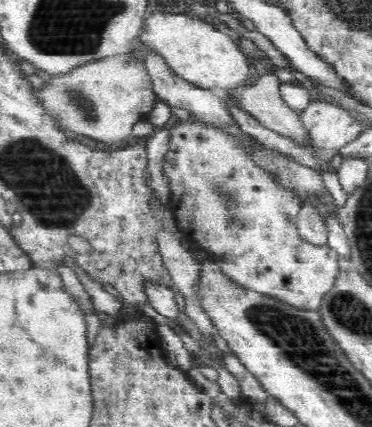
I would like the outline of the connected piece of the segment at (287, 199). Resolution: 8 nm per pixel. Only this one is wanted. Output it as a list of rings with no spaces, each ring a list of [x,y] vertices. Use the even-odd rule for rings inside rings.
[[[183,120],[182,123],[174,125],[168,130],[167,148],[160,161],[160,174],[169,189],[169,203],[167,209],[175,222],[175,229],[183,237],[193,242],[195,246],[206,254],[217,266],[218,269],[231,279],[238,287],[253,291],[254,294],[263,295],[265,298],[275,299],[285,306],[298,311],[317,311],[321,304],[322,296],[334,285],[338,268],[339,255],[328,245],[317,246],[304,239],[298,231],[296,219],[298,217],[303,201],[301,195],[295,189],[284,186],[280,183],[280,176],[274,170],[268,170],[264,163],[259,163],[255,152],[259,150],[260,143],[256,142],[243,132],[233,132],[226,126],[219,123],[206,123],[204,120]]]

